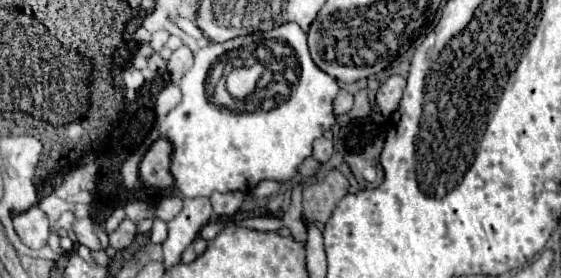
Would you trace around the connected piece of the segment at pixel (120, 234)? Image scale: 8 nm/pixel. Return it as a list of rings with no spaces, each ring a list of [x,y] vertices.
[[[126,218],[120,224],[120,228],[116,232],[112,232],[108,238],[110,238],[110,246],[114,250],[124,250],[124,248],[128,248],[132,244],[134,236],[136,236],[136,224],[130,218]]]

